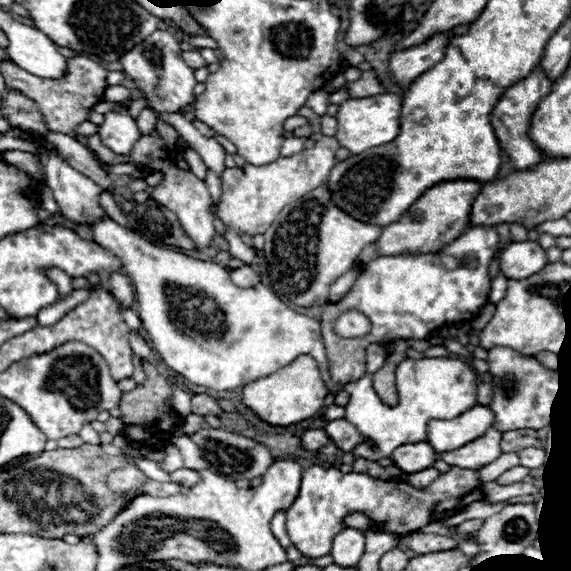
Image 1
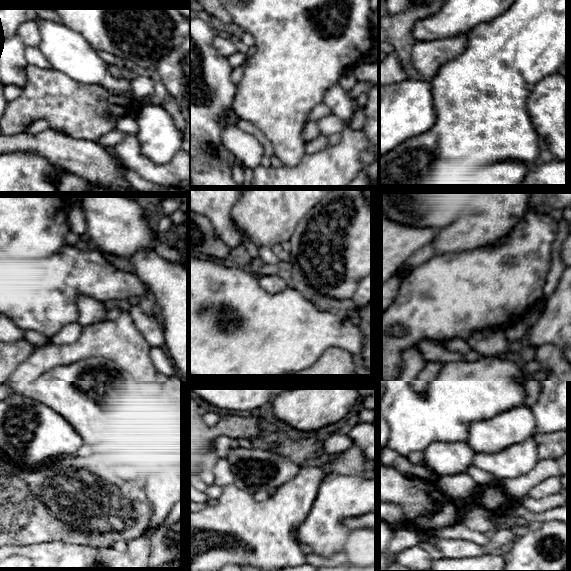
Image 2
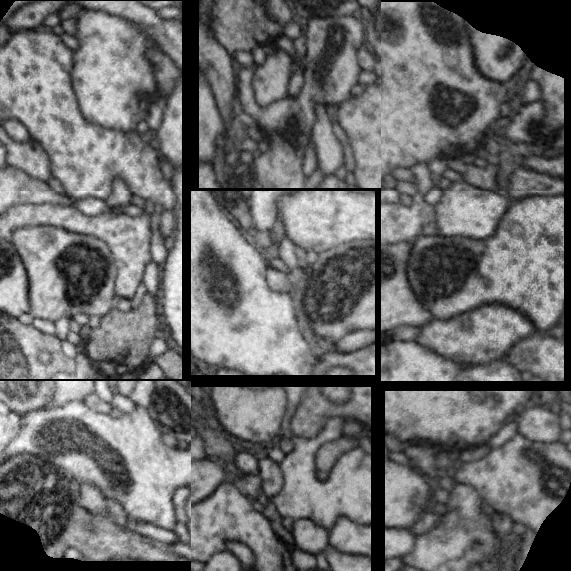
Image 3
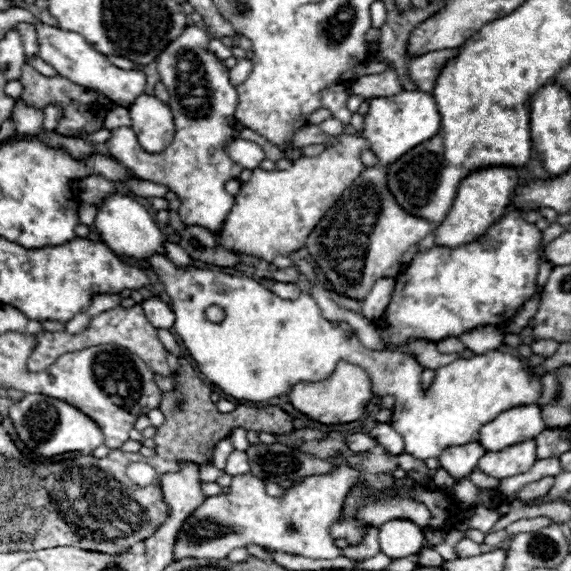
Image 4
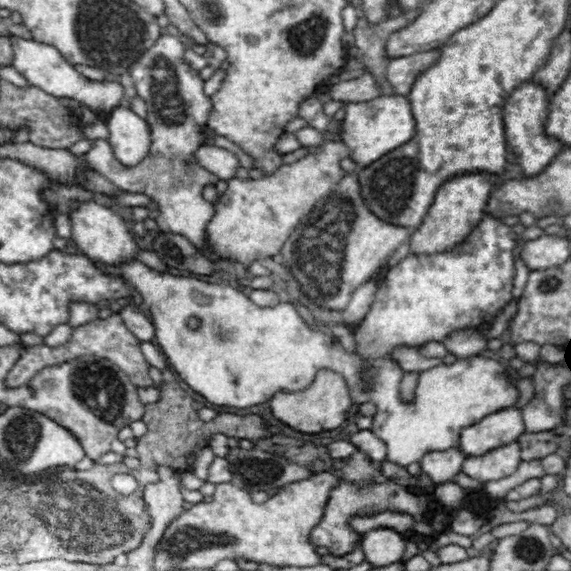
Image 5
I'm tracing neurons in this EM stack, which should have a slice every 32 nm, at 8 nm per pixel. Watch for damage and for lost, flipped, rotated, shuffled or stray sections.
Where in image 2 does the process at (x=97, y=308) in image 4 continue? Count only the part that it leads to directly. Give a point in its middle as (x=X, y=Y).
(x=92, y=312)

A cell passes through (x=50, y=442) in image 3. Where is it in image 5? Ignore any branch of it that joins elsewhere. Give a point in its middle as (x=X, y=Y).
(x=277, y=534)

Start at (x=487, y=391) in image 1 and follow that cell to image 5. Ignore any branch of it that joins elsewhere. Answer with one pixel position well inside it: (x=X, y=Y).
(x=526, y=388)

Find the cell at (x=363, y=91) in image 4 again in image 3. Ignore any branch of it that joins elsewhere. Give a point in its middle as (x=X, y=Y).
(x=485, y=179)

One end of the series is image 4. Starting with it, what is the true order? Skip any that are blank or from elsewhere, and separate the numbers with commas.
4, 5, 2, 3, 1

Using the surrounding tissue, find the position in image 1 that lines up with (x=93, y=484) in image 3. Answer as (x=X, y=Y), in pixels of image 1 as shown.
(x=204, y=556)

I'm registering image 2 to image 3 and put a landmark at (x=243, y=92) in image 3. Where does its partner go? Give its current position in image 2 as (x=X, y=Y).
(x=137, y=166)

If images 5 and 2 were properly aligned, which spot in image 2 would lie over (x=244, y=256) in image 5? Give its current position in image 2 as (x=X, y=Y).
(x=260, y=243)

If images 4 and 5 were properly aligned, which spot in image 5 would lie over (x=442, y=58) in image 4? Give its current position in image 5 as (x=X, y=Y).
(x=416, y=63)

